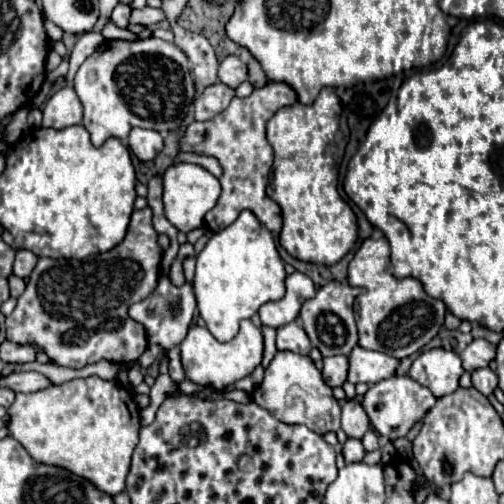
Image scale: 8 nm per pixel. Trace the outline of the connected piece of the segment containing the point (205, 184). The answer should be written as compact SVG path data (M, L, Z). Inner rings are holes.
M188 162L172 164L162 176L162 184L164 184L164 214L182 232L190 232L202 226L204 214L216 204L220 196L220 180L198 164Z

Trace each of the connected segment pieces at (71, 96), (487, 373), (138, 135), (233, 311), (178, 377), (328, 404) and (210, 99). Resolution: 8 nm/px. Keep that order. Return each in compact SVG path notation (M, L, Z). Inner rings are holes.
M64 86L52 94L48 104L44 106L44 128L66 128L82 124L82 102L72 86Z
M478 368L472 372L472 386L484 396L490 396L498 386L498 376L490 368Z
M132 128L130 136L128 136L128 146L138 160L152 162L162 152L164 140L162 140L160 132L156 132L156 130Z
M244 210L236 222L216 232L196 256L194 294L200 317L218 342L230 342L238 334L240 320L252 318L262 304L284 296L284 280L284 262L270 230L250 210Z
M170 350L170 352L168 352L168 358L170 358L170 362L168 362L170 378L172 378L176 384L180 384L182 380L186 380L184 370L182 370L182 364L180 364L180 352L178 352L178 350Z
M278 352L270 366L266 368L262 384L252 392L252 400L266 408L272 416L276 416L284 424L304 424L316 434L336 432L340 428L340 414L338 414L338 402L332 396L332 390L324 384L322 374L314 366L314 362L308 356L294 354L294 352ZM296 388L300 394L306 396L306 402L310 408L304 408L296 400Z
M222 82L208 86L200 98L196 100L196 120L210 120L218 112L226 110L230 100L234 98L234 90Z

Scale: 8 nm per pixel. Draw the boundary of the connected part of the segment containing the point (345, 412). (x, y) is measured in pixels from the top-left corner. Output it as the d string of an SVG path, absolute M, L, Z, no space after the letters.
M346 400L342 406L342 430L348 438L362 438L370 430L370 420L360 402Z

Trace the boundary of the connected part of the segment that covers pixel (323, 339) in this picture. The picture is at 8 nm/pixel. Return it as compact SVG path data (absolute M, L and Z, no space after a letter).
M328 282L322 286L314 298L306 300L306 304L300 310L298 322L302 324L304 332L308 334L310 342L322 352L322 356L334 356L334 354L344 354L348 356L350 350L358 344L358 330L356 330L356 320L354 320L354 300L360 294L358 288L350 286L348 282Z

